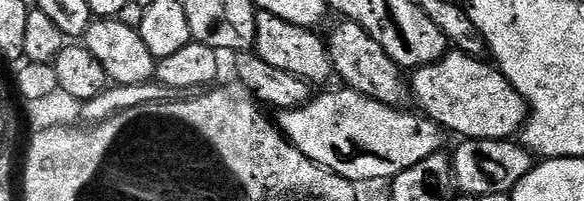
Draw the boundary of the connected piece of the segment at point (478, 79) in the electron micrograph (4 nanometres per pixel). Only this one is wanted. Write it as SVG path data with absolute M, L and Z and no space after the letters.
M450 50L436 62L413 69L408 76L408 92L412 100L422 107L419 108L421 115L435 120L447 133L455 132L462 140L508 140L517 137L526 126L527 102L493 63L486 62L485 59Z

